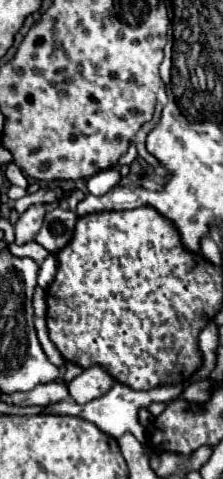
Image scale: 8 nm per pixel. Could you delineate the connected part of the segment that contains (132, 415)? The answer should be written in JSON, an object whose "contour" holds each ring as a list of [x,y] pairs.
{"contour":[[[114,383],[114,387],[102,395],[102,397],[96,397],[92,399],[90,403],[74,403],[74,401],[60,401],[60,403],[54,403],[54,405],[48,405],[44,413],[54,413],[54,415],[74,415],[74,417],[82,417],[86,421],[92,421],[100,431],[104,431],[106,435],[110,437],[122,437],[124,433],[132,433],[140,443],[144,443],[148,437],[146,437],[146,429],[140,425],[138,421],[138,411],[142,407],[148,407],[150,403],[154,401],[172,401],[174,397],[178,397],[182,393],[184,385],[164,385],[164,387],[156,387],[156,389],[150,389],[150,391],[136,391],[124,383]]]}

